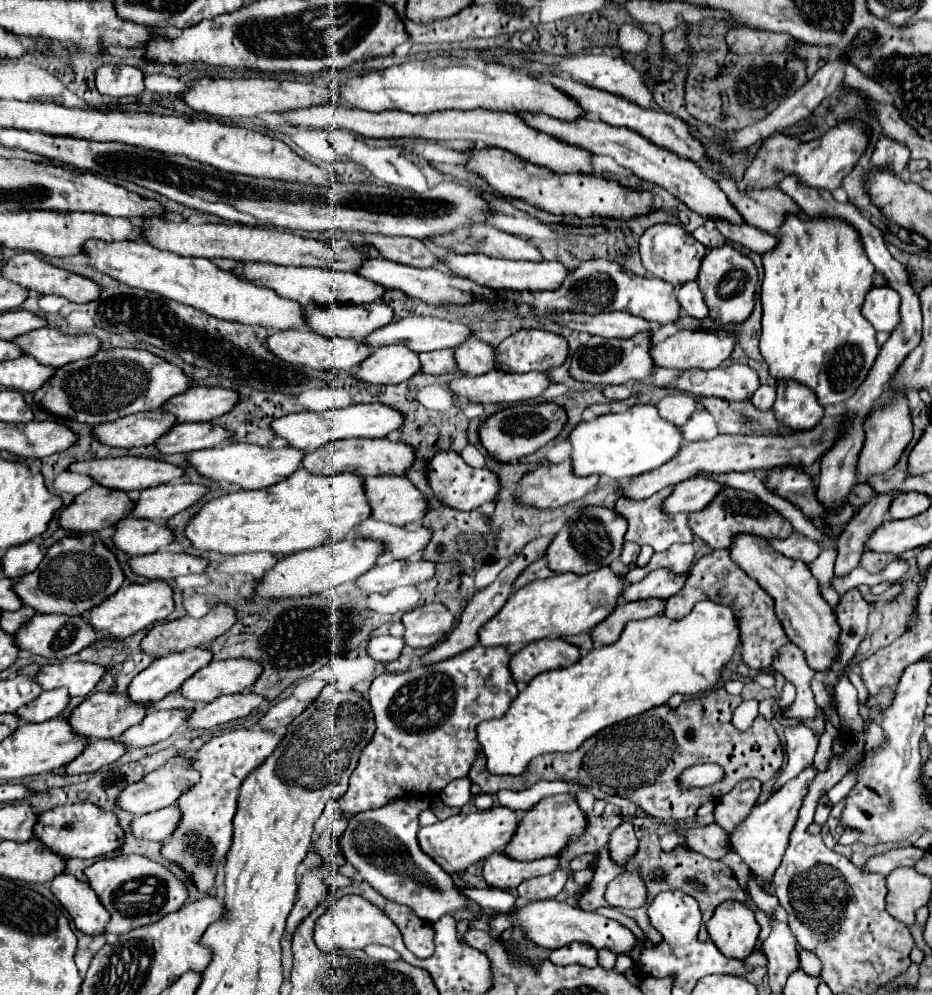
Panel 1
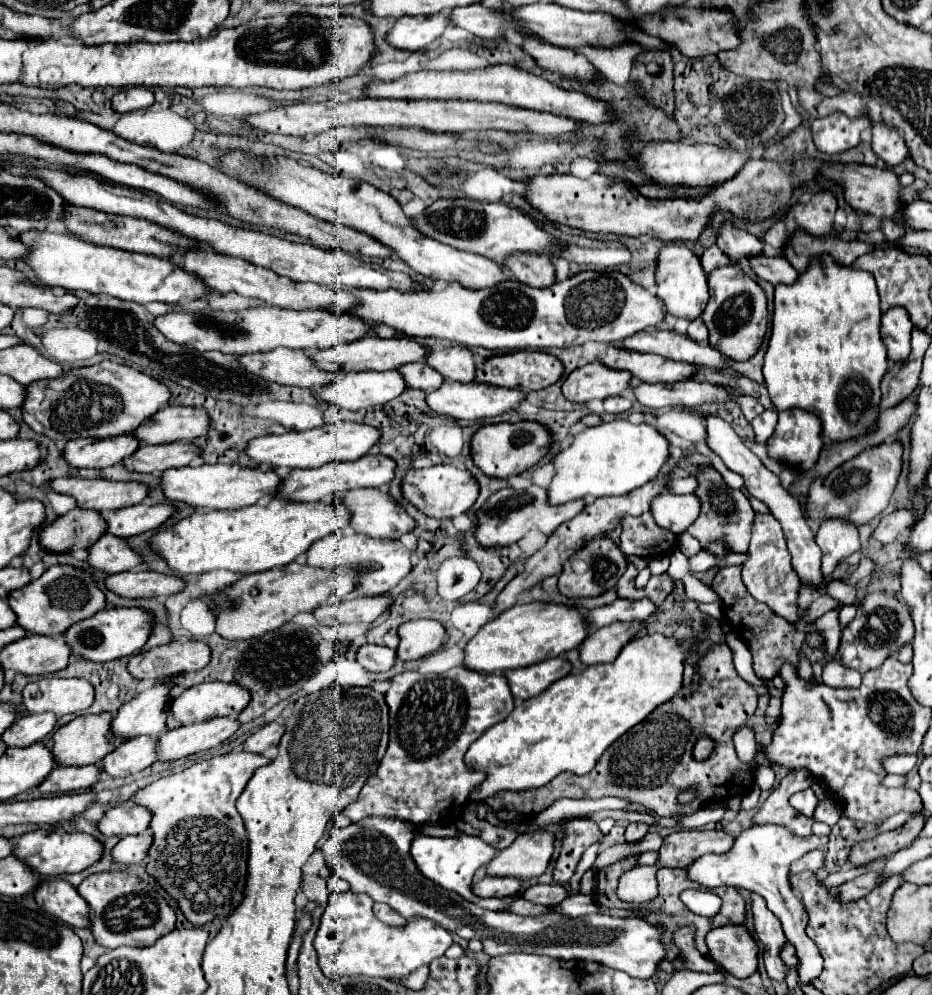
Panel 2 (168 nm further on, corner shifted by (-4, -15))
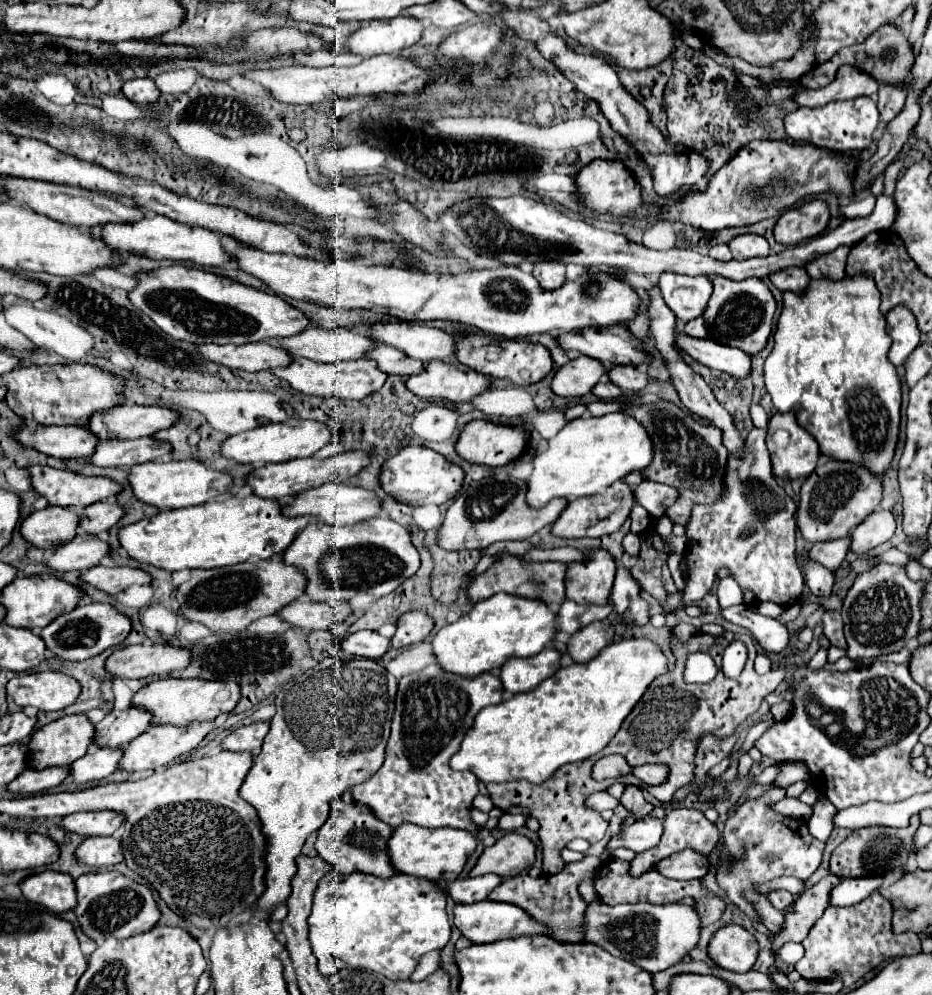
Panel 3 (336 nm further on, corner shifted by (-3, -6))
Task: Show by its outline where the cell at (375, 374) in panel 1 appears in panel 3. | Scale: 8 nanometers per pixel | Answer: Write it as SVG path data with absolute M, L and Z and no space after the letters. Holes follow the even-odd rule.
M293 358L289 362L289 366L275 368L275 370L271 370L271 374L289 382L289 386L295 388L297 392L323 396L323 398L335 396L335 398L347 398L347 400L363 400L367 394L373 394L375 390L379 390L379 386L383 386L383 382L387 378L387 374L379 372L377 366L367 360L347 360L347 362L321 364L321 362L313 362L307 358Z

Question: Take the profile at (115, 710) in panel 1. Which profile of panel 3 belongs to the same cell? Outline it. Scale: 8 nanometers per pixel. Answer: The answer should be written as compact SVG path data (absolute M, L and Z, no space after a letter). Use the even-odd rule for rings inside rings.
M63 716L51 724L45 724L43 728L39 728L31 740L29 740L29 766L33 770L45 770L45 768L51 768L51 766L71 766L73 760L81 758L89 744L91 744L91 738L93 738L93 724L89 722L87 716Z

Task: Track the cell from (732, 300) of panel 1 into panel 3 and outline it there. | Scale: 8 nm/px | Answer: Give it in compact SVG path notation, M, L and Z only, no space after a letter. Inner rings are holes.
M715 276L711 282L713 282L713 294L703 312L703 320L709 330L709 336L715 342L739 348L749 356L759 354L767 346L773 328L773 316L777 310L777 302L773 294L767 294L767 284L759 278L747 278L735 282L723 276Z

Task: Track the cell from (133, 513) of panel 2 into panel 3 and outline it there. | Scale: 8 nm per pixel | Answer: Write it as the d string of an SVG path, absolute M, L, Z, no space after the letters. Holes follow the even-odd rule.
M97 502L97 504L83 508L83 512L79 514L79 528L87 534L99 536L99 534L107 532L111 526L115 526L123 514L125 512L115 502L111 502L111 504L109 502Z

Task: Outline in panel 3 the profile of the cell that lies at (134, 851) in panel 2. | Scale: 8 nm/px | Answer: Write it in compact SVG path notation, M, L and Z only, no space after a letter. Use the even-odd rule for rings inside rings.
M97 836L97 838L85 838L77 846L75 858L79 858L81 864L91 868L107 868L119 864L123 860L123 852L119 850L117 836Z

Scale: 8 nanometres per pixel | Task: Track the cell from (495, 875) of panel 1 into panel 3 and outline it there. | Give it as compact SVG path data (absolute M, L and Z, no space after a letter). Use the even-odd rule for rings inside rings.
M485 874L485 876L453 880L453 882L439 880L439 886L443 886L443 890L447 890L451 894L455 904L475 904L475 902L485 900L487 894L495 886L499 886L499 882L501 882L501 878L497 874Z

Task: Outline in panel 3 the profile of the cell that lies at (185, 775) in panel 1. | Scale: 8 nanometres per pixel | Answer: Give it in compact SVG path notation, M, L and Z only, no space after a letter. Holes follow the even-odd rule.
M77 812L65 816L57 824L65 832L73 832L79 836L113 836L123 826L123 818L115 812Z

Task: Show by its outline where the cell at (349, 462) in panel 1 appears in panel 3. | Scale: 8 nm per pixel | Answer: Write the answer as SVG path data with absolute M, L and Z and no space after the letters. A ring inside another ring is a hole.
M337 454L327 460L317 460L317 458L299 458L299 460L289 460L289 462L279 462L279 464L265 464L261 468L251 470L245 476L245 484L251 486L253 494L259 498L273 498L273 500L285 500L293 498L299 492L305 492L307 488L317 488L325 482L347 482L355 472L363 470L363 454Z

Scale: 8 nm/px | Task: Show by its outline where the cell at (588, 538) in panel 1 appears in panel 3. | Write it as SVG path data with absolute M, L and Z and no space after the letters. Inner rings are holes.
M595 550L583 562L571 562L565 578L567 598L577 604L595 604L605 606L611 596L615 562L603 552Z

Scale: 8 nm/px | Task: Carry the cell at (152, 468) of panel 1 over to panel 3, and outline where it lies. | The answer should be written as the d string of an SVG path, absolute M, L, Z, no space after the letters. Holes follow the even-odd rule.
M29 466L31 486L39 496L45 496L51 506L85 508L103 498L119 494L121 486L103 476L81 476L49 466Z

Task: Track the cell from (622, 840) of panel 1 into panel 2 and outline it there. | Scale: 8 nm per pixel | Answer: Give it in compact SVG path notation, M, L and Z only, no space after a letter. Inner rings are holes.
M630 823L630 825L626 827L626 841L628 841L628 843L636 843L636 841L640 841L646 833L648 833L648 825Z

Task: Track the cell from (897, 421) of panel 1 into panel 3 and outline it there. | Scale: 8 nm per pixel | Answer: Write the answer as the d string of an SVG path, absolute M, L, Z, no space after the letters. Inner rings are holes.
M819 462L813 474L801 486L797 528L805 542L817 544L837 538L847 538L859 522L863 522L881 502L881 478L875 478L869 470L847 462Z

